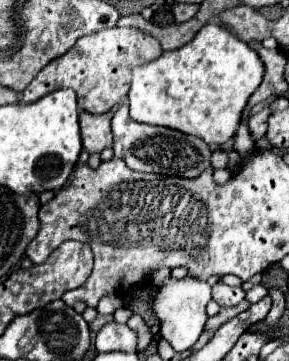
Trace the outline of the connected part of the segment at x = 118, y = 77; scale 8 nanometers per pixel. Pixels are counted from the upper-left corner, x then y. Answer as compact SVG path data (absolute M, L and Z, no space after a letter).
M115 26L91 36L83 36L83 40L79 40L79 44L71 48L71 52L65 52L61 58L55 58L33 78L33 82L25 88L21 100L35 102L53 90L73 88L77 92L77 102L81 110L89 114L103 114L127 96L131 84L131 70L139 64L157 60L161 54L163 50L159 42L137 28Z

